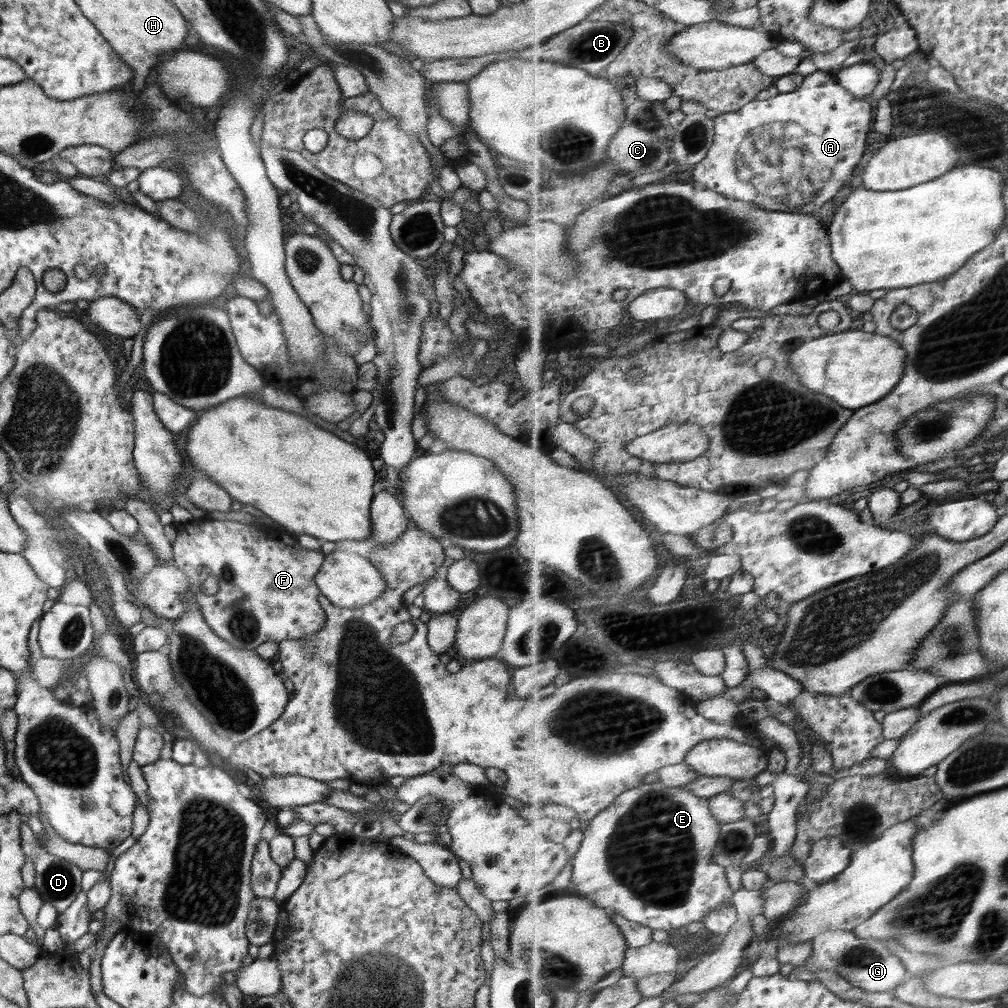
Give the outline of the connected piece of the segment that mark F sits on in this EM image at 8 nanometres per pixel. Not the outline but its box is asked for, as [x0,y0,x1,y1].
[172,519,326,651]

